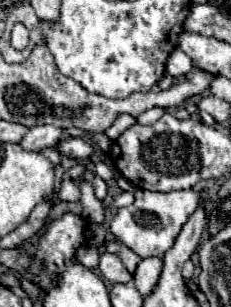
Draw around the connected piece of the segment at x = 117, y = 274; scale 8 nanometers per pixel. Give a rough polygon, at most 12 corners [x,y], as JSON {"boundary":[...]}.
{"boundary":[[112,253],[100,257],[98,269],[112,283],[128,283],[130,273]]}

